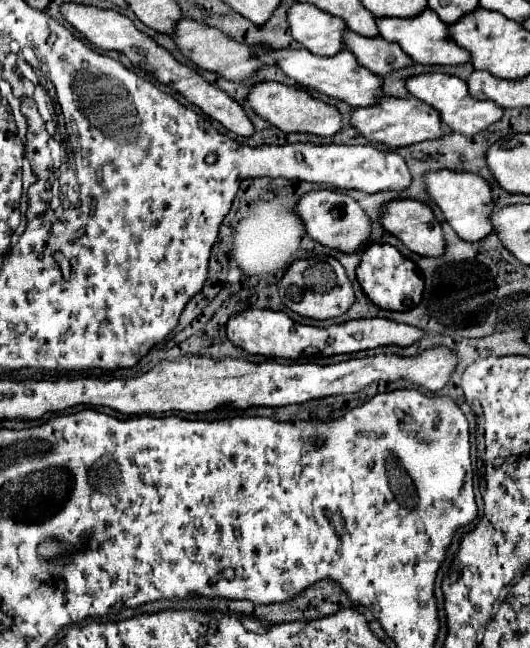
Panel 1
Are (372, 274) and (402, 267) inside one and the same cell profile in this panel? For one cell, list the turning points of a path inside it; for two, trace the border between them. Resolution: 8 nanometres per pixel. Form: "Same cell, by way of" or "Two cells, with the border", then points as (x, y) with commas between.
Same cell, by way of (394, 285)

